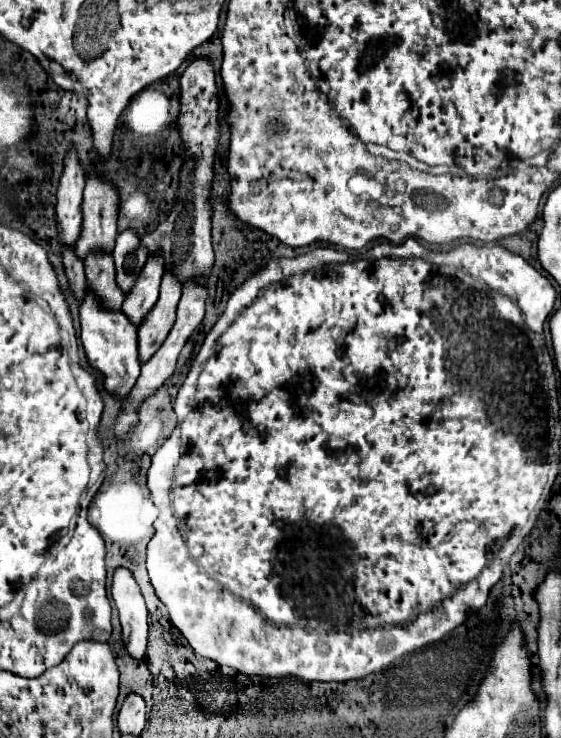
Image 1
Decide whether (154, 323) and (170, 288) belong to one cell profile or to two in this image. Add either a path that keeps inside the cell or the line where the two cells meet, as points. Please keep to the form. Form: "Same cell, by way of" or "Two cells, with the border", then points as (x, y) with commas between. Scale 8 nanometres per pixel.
Same cell, by way of (165, 306)

